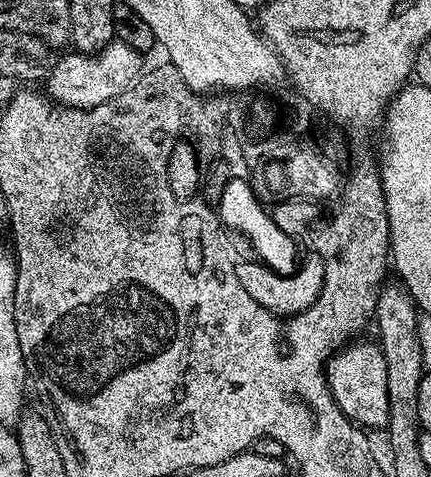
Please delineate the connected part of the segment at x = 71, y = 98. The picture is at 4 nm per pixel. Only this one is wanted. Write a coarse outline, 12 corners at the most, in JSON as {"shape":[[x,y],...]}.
{"shape":[[117,39],[69,52],[44,78],[68,109],[100,107],[144,72],[143,54]]}

